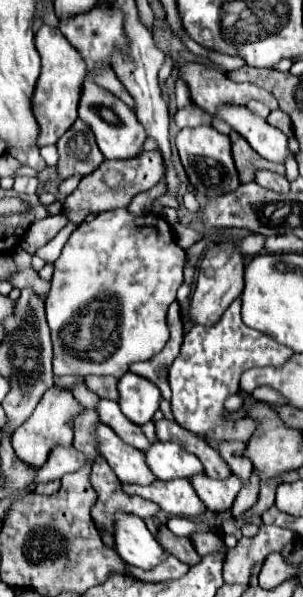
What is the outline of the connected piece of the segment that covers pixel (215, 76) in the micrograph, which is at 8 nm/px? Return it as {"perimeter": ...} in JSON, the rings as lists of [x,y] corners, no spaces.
{"perimeter":[[[187,64],[181,68],[181,78],[187,82],[191,90],[191,100],[213,114],[219,104],[247,104],[249,100],[261,100],[271,110],[277,110],[279,104],[271,92],[251,82],[231,82],[225,74],[219,74],[213,68],[205,68],[201,64]]]}

